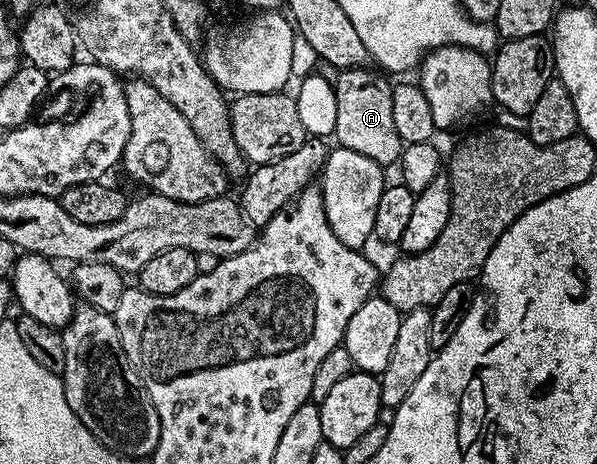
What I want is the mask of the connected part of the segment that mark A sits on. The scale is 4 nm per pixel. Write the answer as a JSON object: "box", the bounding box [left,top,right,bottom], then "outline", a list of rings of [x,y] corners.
{"box":[334,68,405,168],"outline":[[[372,68],[342,70],[335,77],[338,108],[334,125],[335,141],[339,145],[350,148],[350,152],[370,156],[370,160],[374,160],[385,168],[391,167],[391,162],[392,165],[399,163],[400,153],[404,150],[405,143],[401,142],[398,132],[394,128],[393,83],[387,82],[384,79],[387,77],[383,73]]]}

